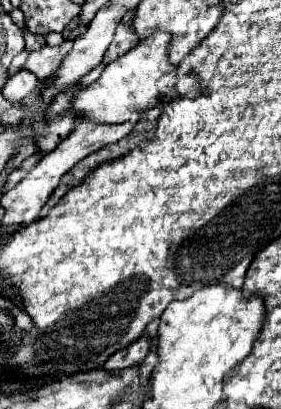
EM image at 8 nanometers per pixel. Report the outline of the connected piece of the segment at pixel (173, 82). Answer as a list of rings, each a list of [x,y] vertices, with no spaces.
[[[155,32],[151,38],[145,38],[143,42],[133,46],[127,54],[107,64],[101,78],[77,94],[77,98],[73,100],[73,112],[95,122],[117,124],[125,122],[129,118],[129,112],[145,112],[147,108],[153,108],[155,104],[165,100],[175,100],[181,96],[197,98],[203,86],[193,74],[177,74],[177,66],[167,60],[169,42],[169,34]]]

